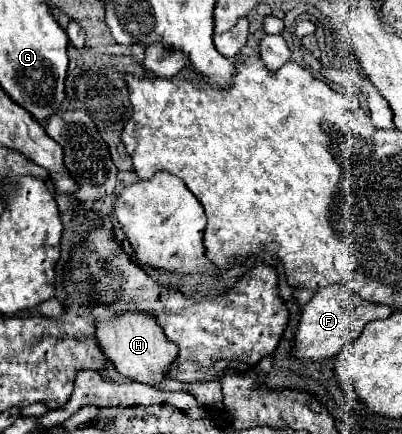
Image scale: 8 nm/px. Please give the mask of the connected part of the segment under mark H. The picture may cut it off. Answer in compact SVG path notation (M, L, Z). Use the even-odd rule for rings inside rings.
M98 302L92 308L92 316L96 320L96 340L100 342L102 352L108 356L108 360L114 362L120 374L138 380L142 384L162 380L162 374L174 362L178 348L164 336L162 328L158 326L158 320L150 312L142 310L114 312L112 304Z

